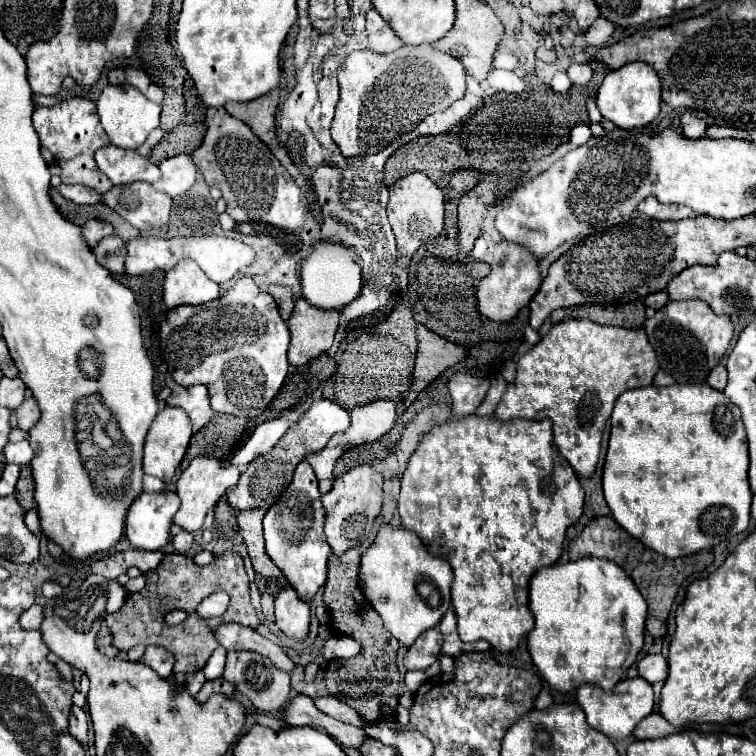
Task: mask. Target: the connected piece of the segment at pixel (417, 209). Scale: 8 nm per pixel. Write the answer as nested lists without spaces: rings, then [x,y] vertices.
[[[410,173],[400,177],[392,189],[390,189],[390,199],[388,199],[388,221],[392,225],[392,231],[400,231],[404,227],[394,227],[394,225],[410,225],[410,233],[418,231],[418,237],[422,237],[424,229],[438,229],[442,231],[444,227],[444,191],[438,189],[438,185],[428,179],[424,173]]]

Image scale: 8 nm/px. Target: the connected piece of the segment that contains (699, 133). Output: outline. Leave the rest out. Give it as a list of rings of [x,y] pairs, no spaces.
[[[688,111],[680,115],[680,121],[682,121],[682,131],[684,131],[684,135],[690,137],[690,139],[704,137],[704,133],[706,133],[706,129],[708,129],[708,123],[706,123],[706,121],[702,121],[700,117],[696,117],[696,115],[688,113]]]

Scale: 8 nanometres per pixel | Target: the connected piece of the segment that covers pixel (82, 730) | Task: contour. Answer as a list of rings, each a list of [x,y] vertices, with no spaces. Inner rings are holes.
[[[74,705],[70,711],[70,733],[78,737],[80,743],[88,741],[88,725],[86,725],[86,713],[82,707]]]

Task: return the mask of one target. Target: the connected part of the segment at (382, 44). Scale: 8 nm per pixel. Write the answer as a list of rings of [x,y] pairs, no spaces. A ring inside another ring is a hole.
[[[370,9],[366,15],[366,31],[368,31],[368,49],[376,53],[390,53],[402,47],[400,37],[390,29],[390,25],[380,17],[376,9]]]

